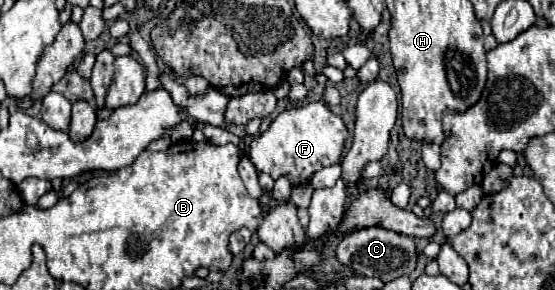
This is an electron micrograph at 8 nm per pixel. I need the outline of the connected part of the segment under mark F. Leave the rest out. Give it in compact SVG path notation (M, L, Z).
M323 101L295 105L279 113L271 121L267 131L251 139L249 159L259 171L269 173L273 179L279 179L283 175L289 179L291 185L297 185L309 181L309 177L321 167L337 165L347 135L349 131L343 119L335 115L327 105L323 105Z

